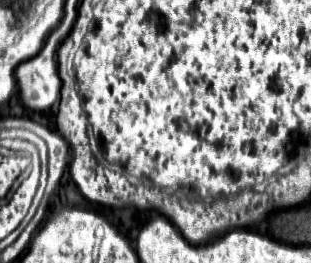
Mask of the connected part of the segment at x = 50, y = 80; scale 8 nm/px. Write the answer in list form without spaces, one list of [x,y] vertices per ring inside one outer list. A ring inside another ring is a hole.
[[[44,46],[38,56],[22,62],[16,70],[18,94],[28,110],[44,112],[60,98],[56,50],[58,46]]]

